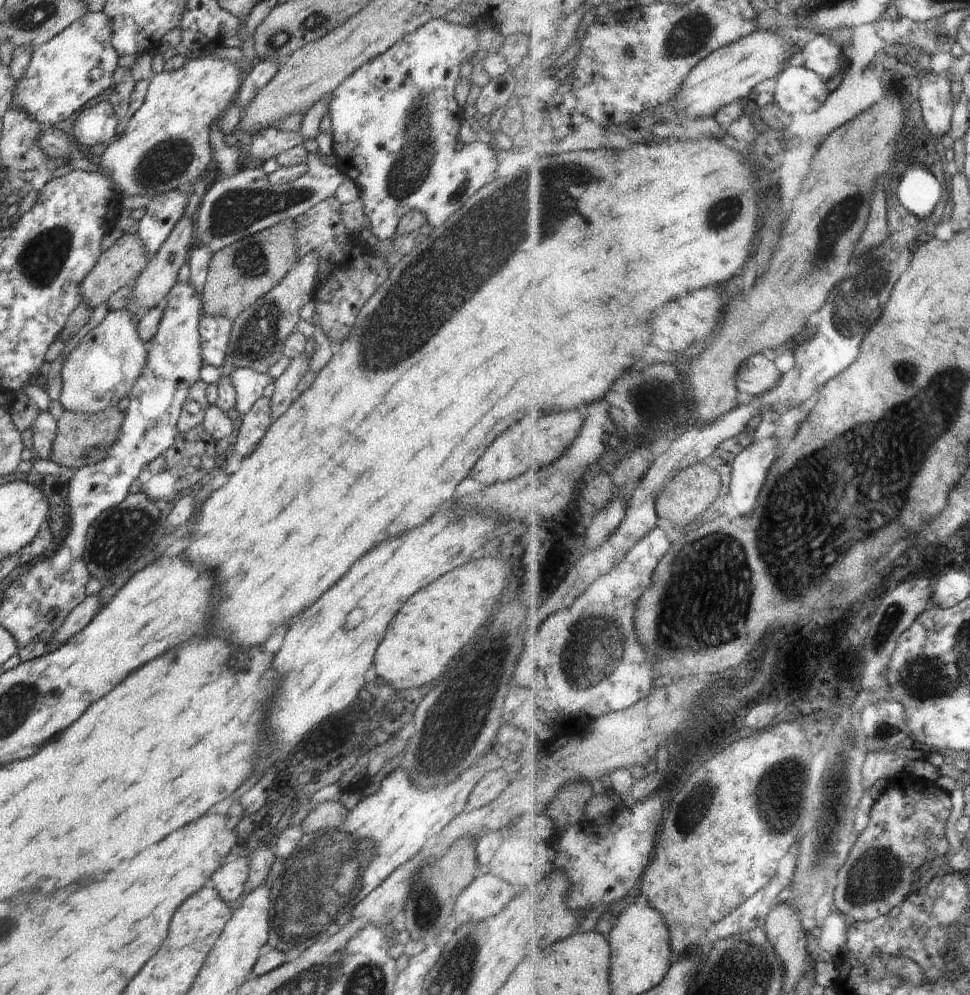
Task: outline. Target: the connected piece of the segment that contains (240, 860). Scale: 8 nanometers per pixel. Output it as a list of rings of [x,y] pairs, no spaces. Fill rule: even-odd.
[[[238,857],[224,864],[212,874],[215,889],[226,903],[232,903],[244,894],[243,886],[250,870],[250,858]]]

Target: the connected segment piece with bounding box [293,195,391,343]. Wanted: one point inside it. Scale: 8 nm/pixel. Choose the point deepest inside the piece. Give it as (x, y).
(349, 273)

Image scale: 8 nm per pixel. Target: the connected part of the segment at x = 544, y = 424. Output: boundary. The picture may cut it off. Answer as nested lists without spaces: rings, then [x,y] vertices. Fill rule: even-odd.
[[[556,412],[548,416],[524,416],[520,422],[512,424],[502,436],[498,436],[490,448],[484,452],[482,460],[473,467],[472,477],[490,486],[498,481],[509,481],[526,471],[541,470],[544,466],[557,462],[577,442],[584,426],[578,412]]]

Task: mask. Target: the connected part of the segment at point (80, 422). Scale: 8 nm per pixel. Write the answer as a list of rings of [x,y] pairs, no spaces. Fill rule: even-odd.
[[[117,406],[92,414],[65,410],[60,420],[57,420],[57,435],[53,442],[50,460],[60,466],[77,469],[104,460],[106,450],[117,440],[124,421],[125,411],[121,411]]]

